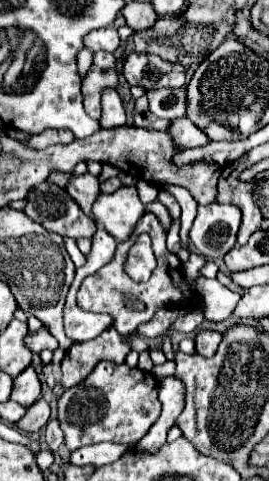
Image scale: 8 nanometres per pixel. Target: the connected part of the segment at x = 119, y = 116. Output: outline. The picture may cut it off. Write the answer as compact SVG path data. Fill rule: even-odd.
M115 91L103 93L103 117L101 117L99 125L101 125L101 129L113 129L113 127L127 125L121 97Z

